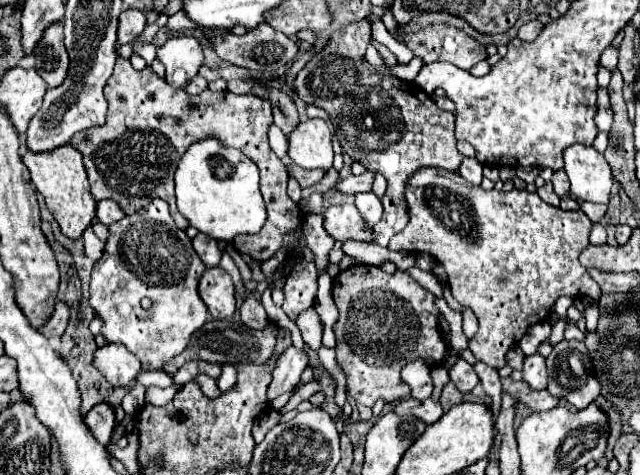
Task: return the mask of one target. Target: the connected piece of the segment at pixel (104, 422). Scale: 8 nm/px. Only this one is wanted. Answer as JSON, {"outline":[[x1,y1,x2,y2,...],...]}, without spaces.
{"outline":[[101,402,89,410,85,416,85,424,93,430,93,436,105,446,111,440,115,428,115,412,109,402]]}

